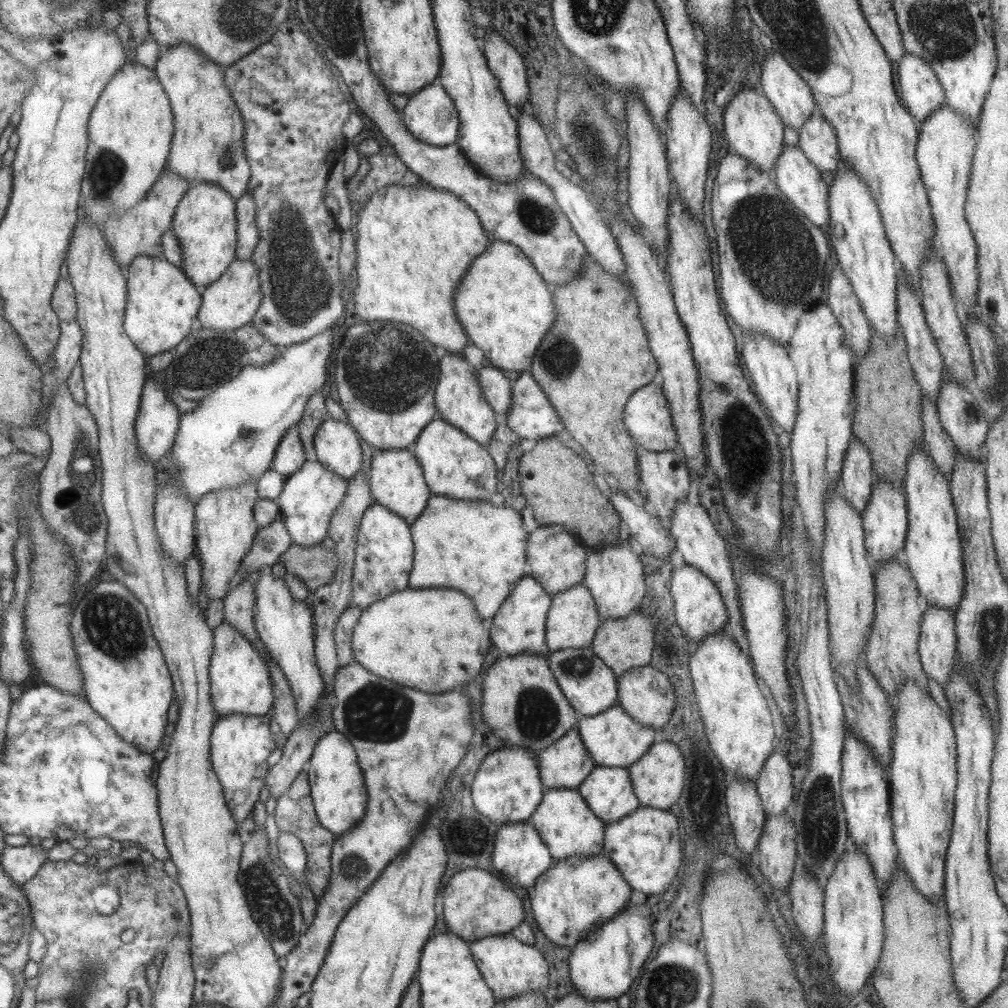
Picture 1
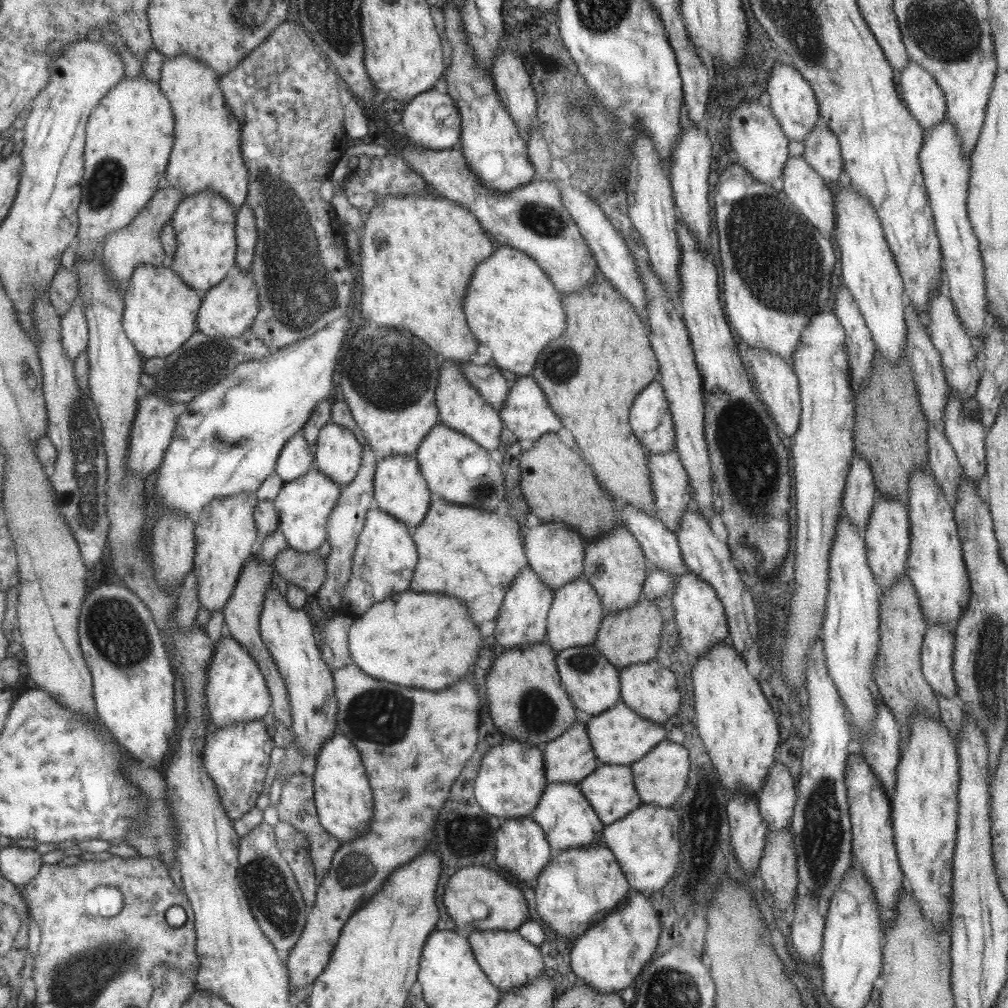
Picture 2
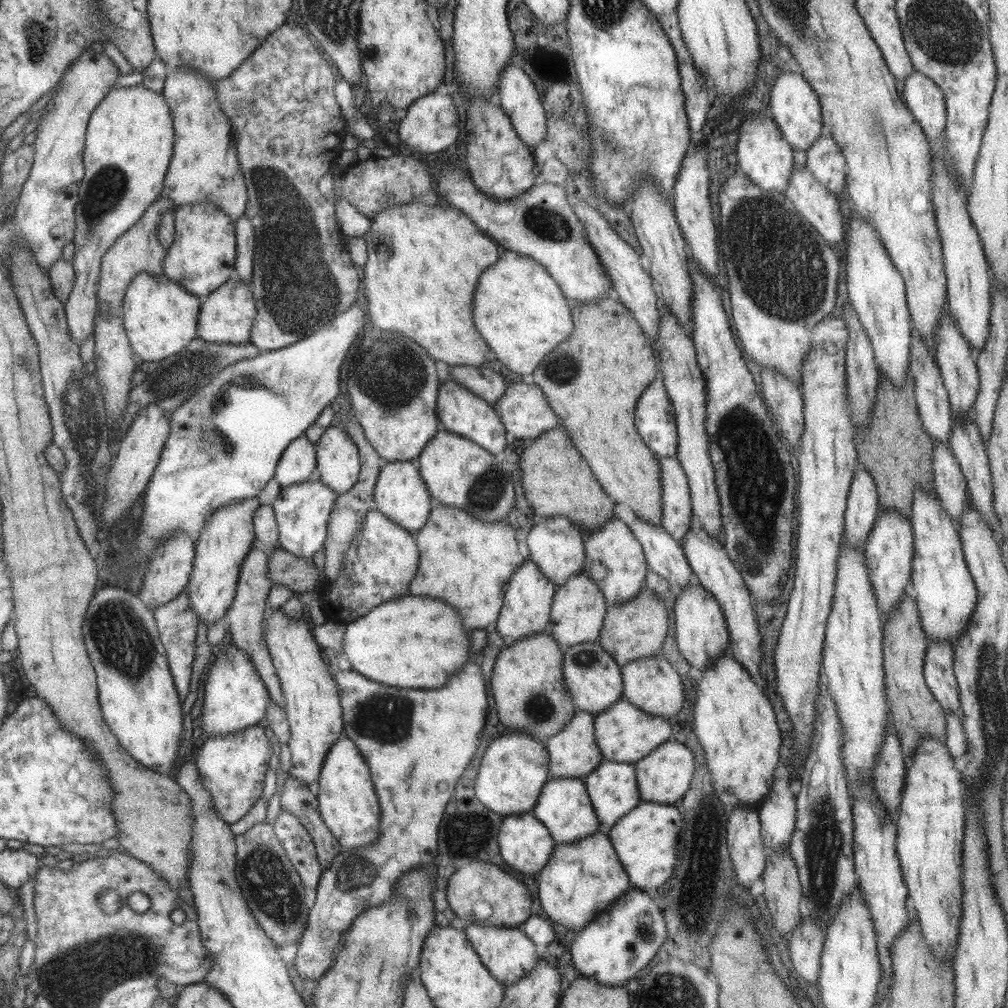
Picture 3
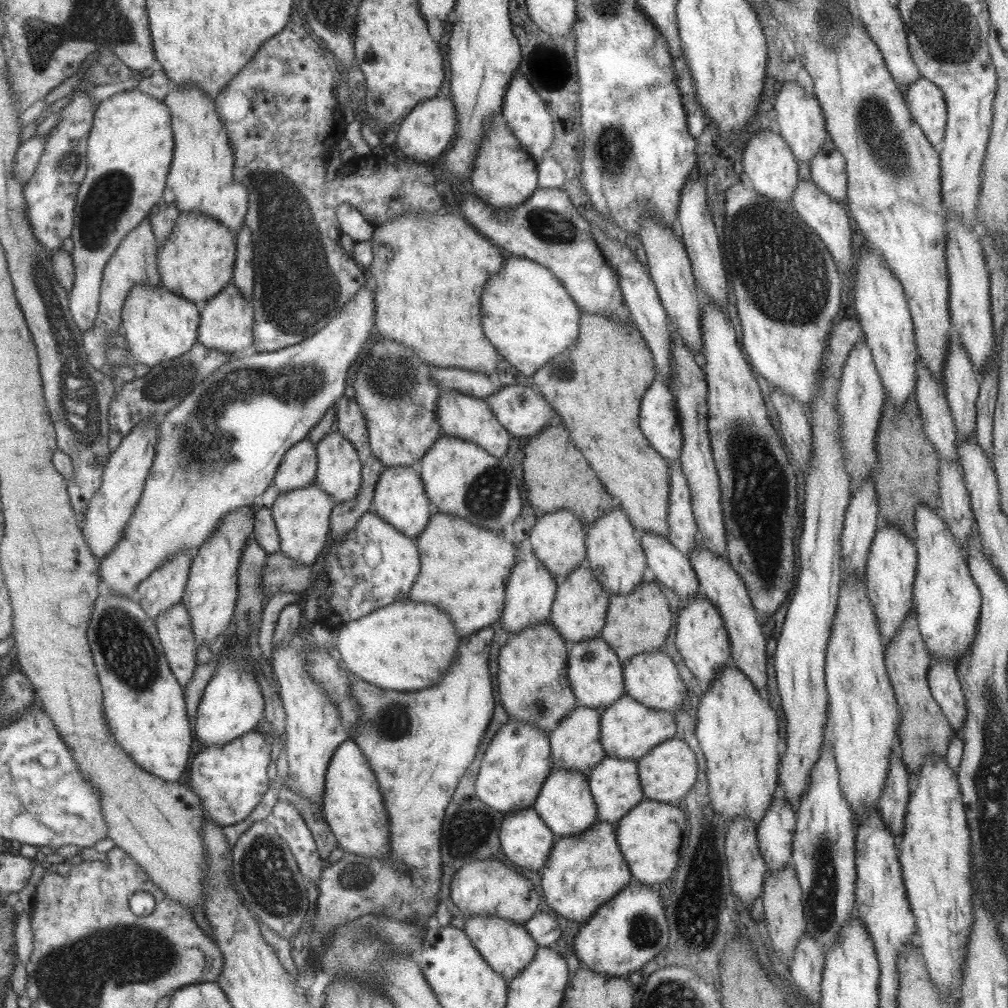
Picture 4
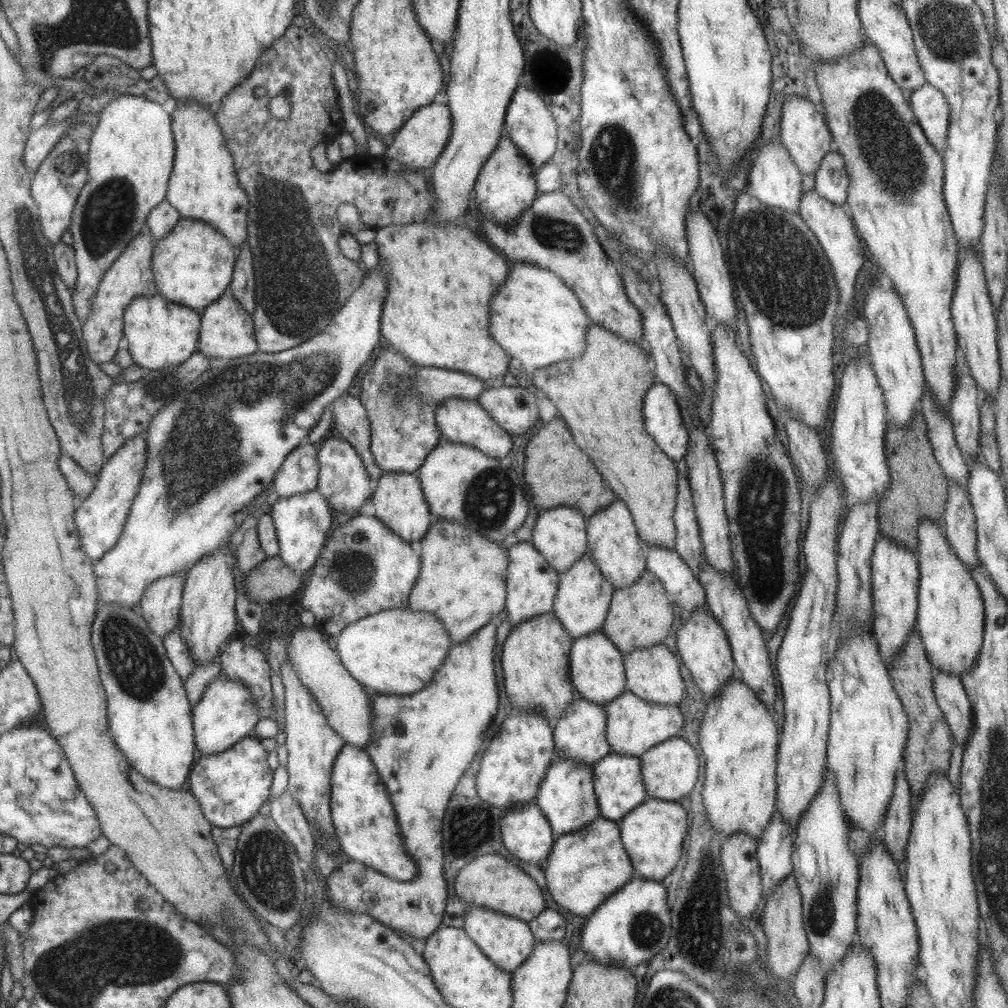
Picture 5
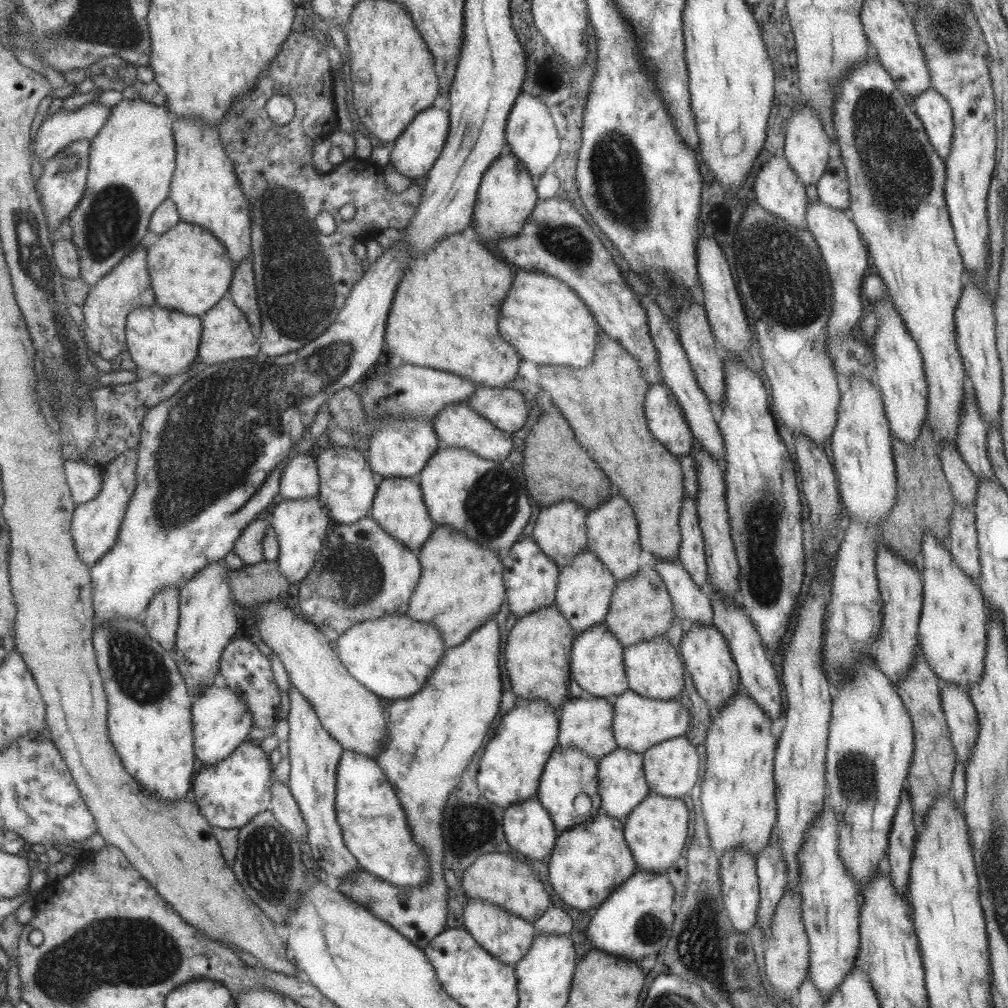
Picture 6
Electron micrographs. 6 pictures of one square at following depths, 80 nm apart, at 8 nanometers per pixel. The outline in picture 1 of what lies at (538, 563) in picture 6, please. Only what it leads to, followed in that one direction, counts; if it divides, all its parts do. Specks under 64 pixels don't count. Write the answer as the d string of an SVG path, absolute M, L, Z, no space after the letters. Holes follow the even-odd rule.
M530 575L521 577L511 590L509 596L492 616L488 629L490 642L500 655L515 656L516 654L547 654L545 642L546 612L551 604L551 595Z

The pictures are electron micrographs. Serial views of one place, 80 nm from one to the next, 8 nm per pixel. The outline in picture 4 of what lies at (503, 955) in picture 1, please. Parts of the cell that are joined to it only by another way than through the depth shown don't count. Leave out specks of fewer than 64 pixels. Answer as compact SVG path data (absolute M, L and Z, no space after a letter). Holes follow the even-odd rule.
M480 915L466 916L464 921L462 931L469 937L471 944L489 968L503 977L505 984L509 985L509 982L533 960L538 946L525 930L523 923Z

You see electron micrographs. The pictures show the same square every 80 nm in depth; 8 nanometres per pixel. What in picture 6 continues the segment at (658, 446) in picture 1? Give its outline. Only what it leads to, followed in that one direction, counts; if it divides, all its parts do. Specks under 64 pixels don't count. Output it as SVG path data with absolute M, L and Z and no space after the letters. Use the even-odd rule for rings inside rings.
M662 383L650 385L644 399L647 429L677 459L691 454L694 436L682 408Z

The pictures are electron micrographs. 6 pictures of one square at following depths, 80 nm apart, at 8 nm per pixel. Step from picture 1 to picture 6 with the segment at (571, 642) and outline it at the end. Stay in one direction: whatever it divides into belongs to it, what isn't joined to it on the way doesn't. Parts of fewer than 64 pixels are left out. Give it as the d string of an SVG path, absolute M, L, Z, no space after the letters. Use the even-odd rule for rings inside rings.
M588 549L576 554L568 565L559 569L553 605L569 623L573 635L604 622L615 585L611 573Z

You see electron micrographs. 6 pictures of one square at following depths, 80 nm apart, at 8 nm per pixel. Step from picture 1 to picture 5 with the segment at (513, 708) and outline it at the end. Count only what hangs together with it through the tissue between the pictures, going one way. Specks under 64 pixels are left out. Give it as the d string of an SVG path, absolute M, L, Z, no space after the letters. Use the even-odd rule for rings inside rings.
M552 611L534 616L513 627L502 643L501 670L505 696L515 710L544 716L553 728L572 703L573 685L569 676L571 637L565 633Z

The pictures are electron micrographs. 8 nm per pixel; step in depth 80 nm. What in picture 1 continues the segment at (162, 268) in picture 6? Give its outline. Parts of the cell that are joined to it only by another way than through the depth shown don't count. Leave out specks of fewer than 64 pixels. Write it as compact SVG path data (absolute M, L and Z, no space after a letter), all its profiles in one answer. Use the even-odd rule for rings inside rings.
M198 182L188 185L173 213L172 228L182 253L181 270L199 286L207 286L229 266L236 257L236 210L228 192L218 184Z

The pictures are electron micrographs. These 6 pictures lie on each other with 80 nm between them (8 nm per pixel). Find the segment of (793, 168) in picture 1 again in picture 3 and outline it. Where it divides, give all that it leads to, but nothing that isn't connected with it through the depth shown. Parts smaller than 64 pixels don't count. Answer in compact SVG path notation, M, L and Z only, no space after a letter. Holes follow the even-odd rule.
M806 167L795 168L790 172L784 195L793 203L793 208L817 231L834 249L842 246L844 219L839 211L835 194L829 192Z

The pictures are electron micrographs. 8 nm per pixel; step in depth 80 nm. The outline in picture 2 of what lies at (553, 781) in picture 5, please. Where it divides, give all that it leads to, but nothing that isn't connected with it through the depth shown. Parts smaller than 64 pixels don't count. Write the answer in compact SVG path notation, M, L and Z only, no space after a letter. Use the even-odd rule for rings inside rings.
M553 783L546 784L537 806L530 812L530 817L541 827L549 849L553 856L569 849L585 849L593 845L602 844L602 830L604 824L599 820L587 799L581 794L578 783Z

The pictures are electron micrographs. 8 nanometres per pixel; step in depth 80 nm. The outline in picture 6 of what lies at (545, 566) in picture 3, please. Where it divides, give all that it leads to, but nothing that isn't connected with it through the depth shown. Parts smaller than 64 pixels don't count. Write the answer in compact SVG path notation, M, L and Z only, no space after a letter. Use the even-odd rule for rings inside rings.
M571 500L553 505L539 506L535 524L530 536L545 556L548 556L558 568L568 565L576 554L586 549L587 535L585 519L588 511Z

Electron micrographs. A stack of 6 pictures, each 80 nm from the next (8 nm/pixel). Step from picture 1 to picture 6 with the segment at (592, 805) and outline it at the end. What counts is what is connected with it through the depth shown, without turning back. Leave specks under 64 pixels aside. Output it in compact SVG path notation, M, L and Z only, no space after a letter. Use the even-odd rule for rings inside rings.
M617 747L597 760L596 791L600 798L597 813L605 813L621 822L649 793L644 779L642 753Z

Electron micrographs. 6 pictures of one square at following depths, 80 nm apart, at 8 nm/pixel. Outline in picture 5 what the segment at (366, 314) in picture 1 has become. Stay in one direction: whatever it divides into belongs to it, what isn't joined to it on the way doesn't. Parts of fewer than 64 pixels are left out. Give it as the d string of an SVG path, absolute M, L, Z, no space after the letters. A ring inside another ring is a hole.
M431 216L422 221L413 221L412 223L400 225L392 224L386 227L374 228L374 243L377 249L378 268L384 272L386 284L386 293L382 300L379 332L386 340L386 344L397 349L401 356L405 356L415 366L443 368L444 370L455 370L475 376L488 383L490 380L501 378L508 372L509 361L511 357L507 357L504 350L489 336L488 331L488 302L490 296L496 291L496 288L504 283L505 277L509 272L509 265L501 254L497 254L487 240L481 240L477 234L471 230L455 225L455 223L434 223Z

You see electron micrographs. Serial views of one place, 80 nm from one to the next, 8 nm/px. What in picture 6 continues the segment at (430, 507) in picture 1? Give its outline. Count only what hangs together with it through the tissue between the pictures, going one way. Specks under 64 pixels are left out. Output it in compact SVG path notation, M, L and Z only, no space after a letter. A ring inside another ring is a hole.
M435 524L429 538L419 548L418 561L420 577L408 602L407 616L423 623L431 623L438 628L441 640L447 647L461 644L487 619L494 617L501 602L506 598L506 588L502 579L502 560L497 551L482 547L468 539L461 531L453 527Z

